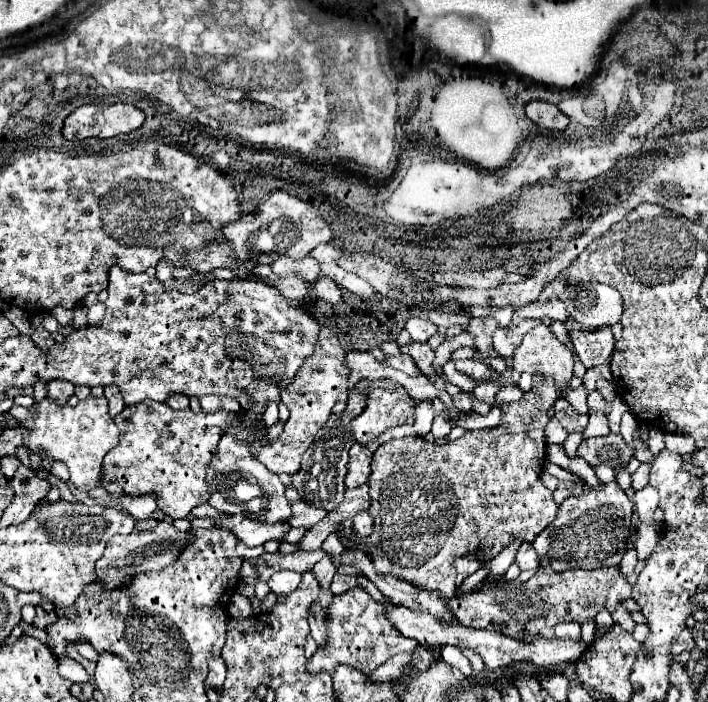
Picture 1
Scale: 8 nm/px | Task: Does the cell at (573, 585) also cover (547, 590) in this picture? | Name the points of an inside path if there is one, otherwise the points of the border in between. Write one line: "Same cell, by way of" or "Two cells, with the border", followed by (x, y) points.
Same cell, by way of (573, 589)

